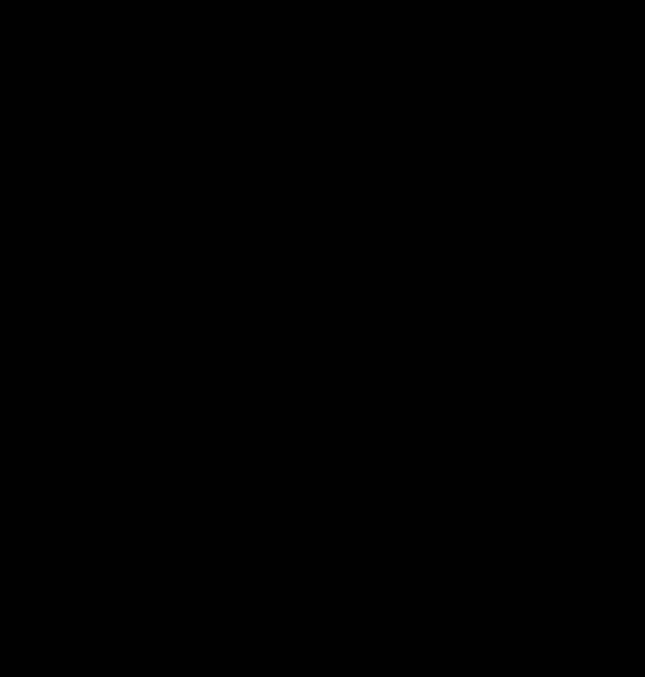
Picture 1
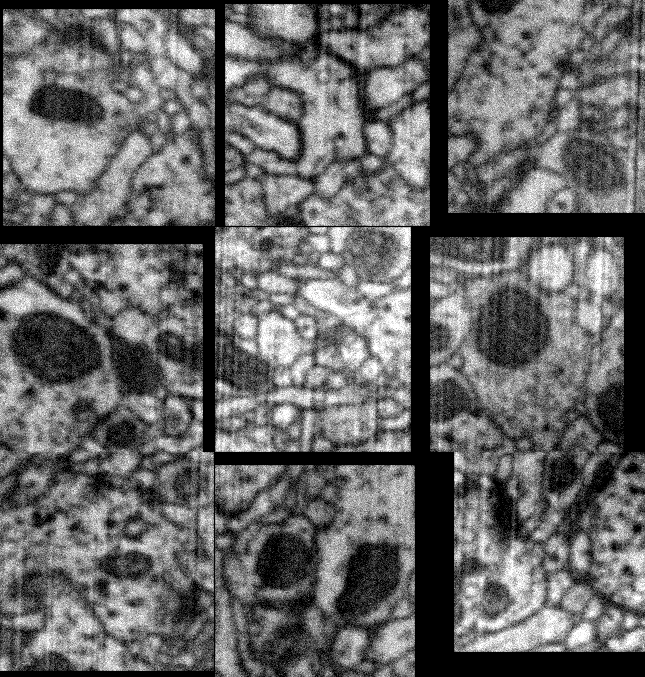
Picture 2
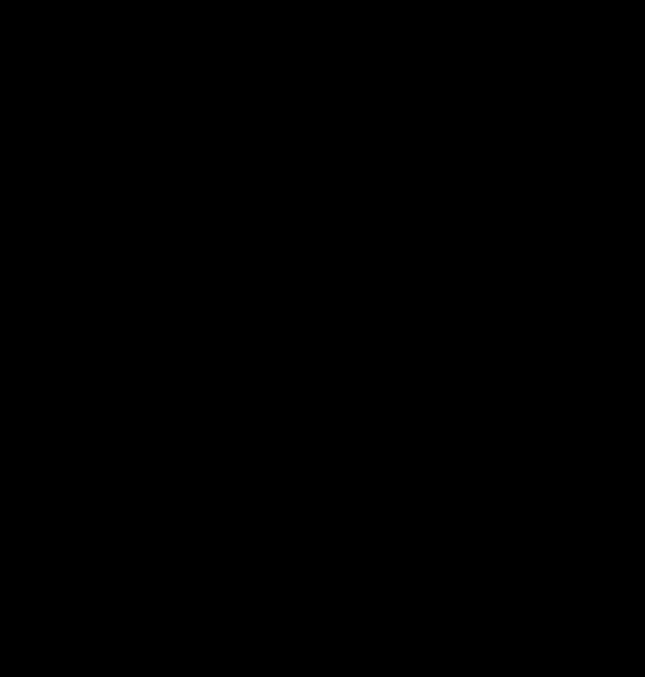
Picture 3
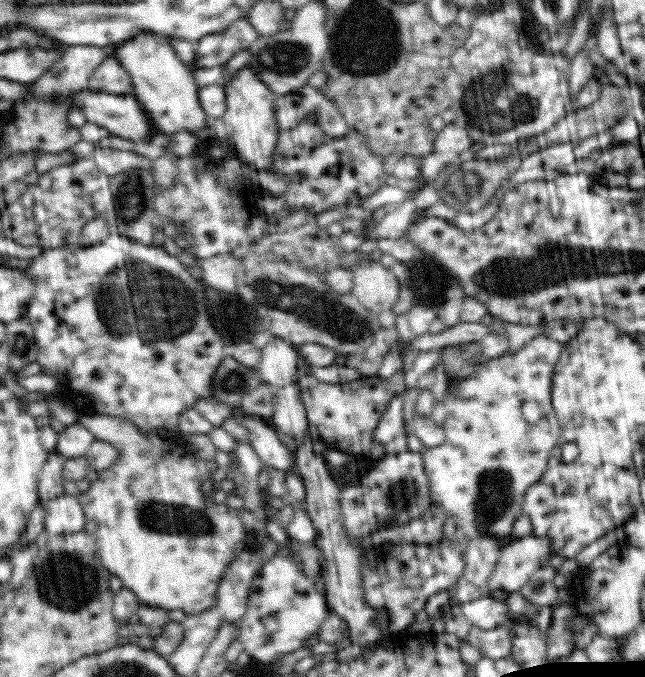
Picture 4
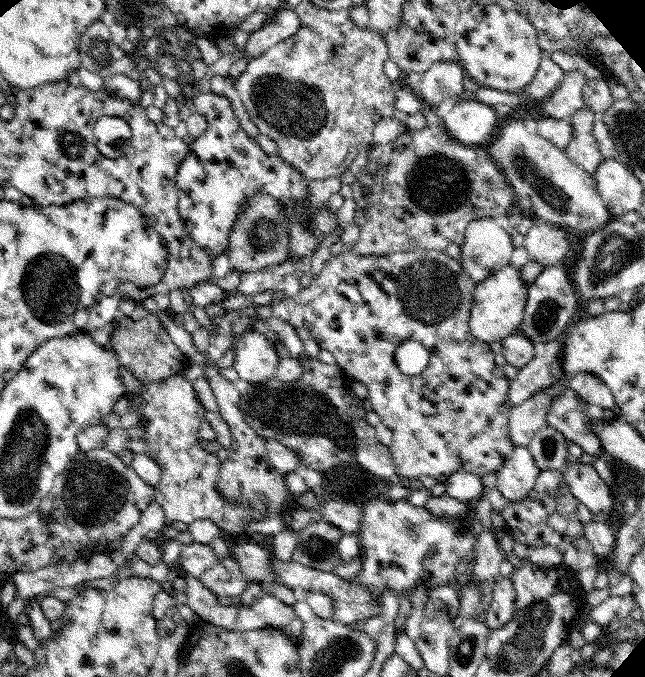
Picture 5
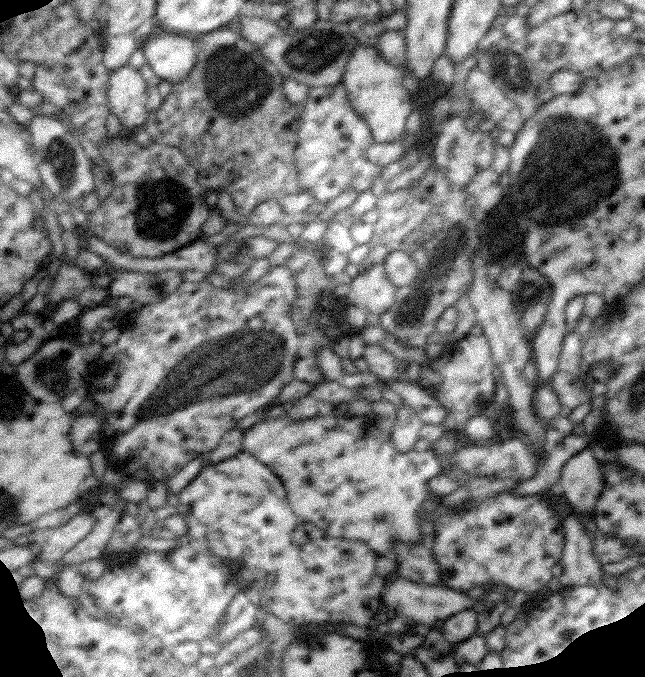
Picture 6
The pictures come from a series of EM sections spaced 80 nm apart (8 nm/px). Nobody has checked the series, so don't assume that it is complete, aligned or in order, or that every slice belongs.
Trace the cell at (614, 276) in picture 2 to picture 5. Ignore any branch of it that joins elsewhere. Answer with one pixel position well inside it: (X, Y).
(441, 82)

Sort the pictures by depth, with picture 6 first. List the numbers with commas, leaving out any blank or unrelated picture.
6, 4, 2, 5

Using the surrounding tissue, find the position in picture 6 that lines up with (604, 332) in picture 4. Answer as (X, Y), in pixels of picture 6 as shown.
(205, 457)

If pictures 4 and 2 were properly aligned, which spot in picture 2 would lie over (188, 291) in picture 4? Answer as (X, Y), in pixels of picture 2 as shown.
(98, 339)

